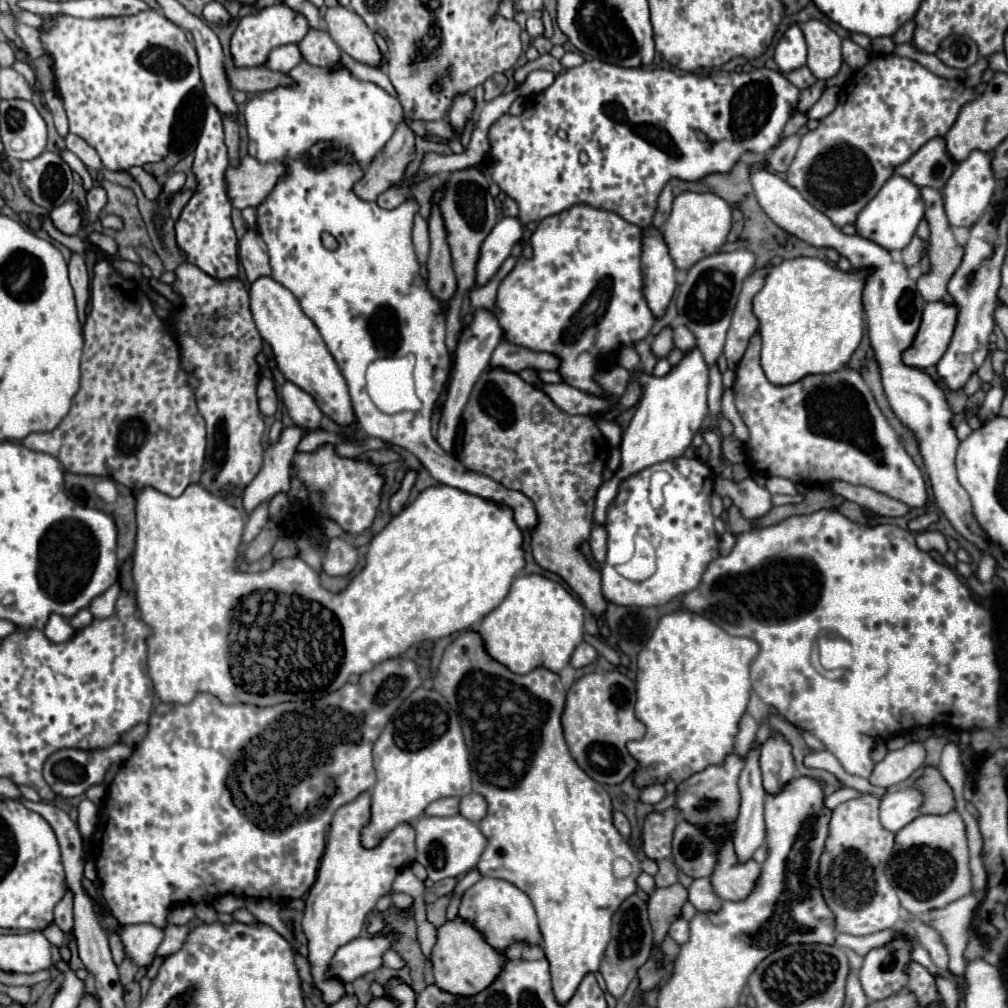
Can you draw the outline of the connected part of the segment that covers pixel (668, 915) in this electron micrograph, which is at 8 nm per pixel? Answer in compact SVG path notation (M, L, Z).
M674 884L668 888L656 888L648 900L648 914L654 928L654 942L660 946L670 924L680 916L682 904L688 900L688 892L682 884Z

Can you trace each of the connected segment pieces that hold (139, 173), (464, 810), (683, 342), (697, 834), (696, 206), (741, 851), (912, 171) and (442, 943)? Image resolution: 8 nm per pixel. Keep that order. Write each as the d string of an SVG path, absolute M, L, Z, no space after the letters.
M130 168L128 174L140 184L140 188L148 200L156 200L156 196L160 194L160 184L156 182L156 178L152 174L144 172L144 168Z
M476 792L460 798L460 814L464 818L472 820L474 824L478 824L486 816L486 808L488 808L486 800L480 794L476 794Z
M676 326L674 328L674 346L684 352L684 348L694 348L696 346L696 338L692 336L692 332L688 328Z
M682 820L672 838L672 858L686 876L690 878L706 878L712 874L716 866L716 850L718 844L712 842L700 828Z
M712 192L678 194L674 198L672 212L662 226L664 240L670 248L670 256L676 264L676 268L688 270L688 268L692 268L692 264L696 264L704 256L718 252L720 246L726 242L726 236L730 232L730 222L732 222L732 208L724 198L720 198Z
M760 744L750 748L740 774L740 814L734 832L734 850L740 860L750 860L754 850L764 844L764 786L760 772Z
M932 138L910 160L900 164L896 168L896 174L906 176L920 188L924 186L944 188L954 168L956 168L956 162L946 150L946 140Z
M456 916L454 920L446 920L438 928L438 940L430 960L436 984L446 992L460 996L472 996L484 990L488 984L492 984L502 968L502 954L486 942L484 934L470 920L464 920L460 916Z

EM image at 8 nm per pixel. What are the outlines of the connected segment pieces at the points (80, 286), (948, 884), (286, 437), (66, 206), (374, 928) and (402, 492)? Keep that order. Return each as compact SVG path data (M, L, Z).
M72 254L70 262L68 262L68 270L70 270L70 282L76 294L76 306L78 306L78 316L80 322L84 324L86 320L86 306L90 300L90 276L84 264L84 258L80 254Z
M956 810L944 816L918 816L896 834L896 844L888 858L886 876L896 890L900 904L912 916L918 916L934 908L944 908L972 892L968 860L964 820Z
M288 426L282 430L278 442L270 444L264 450L264 464L258 476L250 482L250 486L242 494L242 506L246 514L250 514L256 506L270 502L276 494L290 490L290 464L296 454L296 446L308 430L302 426Z
M76 200L64 202L50 212L54 226L64 234L78 234L82 230L82 206Z
M372 912L372 916L370 916L370 924L368 924L368 934L378 934L378 932L382 932L384 930L384 926L386 926L386 922L384 922L384 918L382 918L382 914L380 912Z
M408 472L406 474L406 478L404 478L404 482L402 482L402 486L400 486L400 490L390 498L390 512L396 516L400 510L402 510L402 506L406 504L406 500L408 500L408 494L410 494L410 488L414 486L414 480L416 480L416 472Z

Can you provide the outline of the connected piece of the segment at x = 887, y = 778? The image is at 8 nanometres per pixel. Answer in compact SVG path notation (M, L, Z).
M910 742L900 750L888 752L888 756L874 766L872 776L868 782L872 786L894 786L904 782L912 772L916 772L920 766L924 766L926 760L926 750L920 742Z

